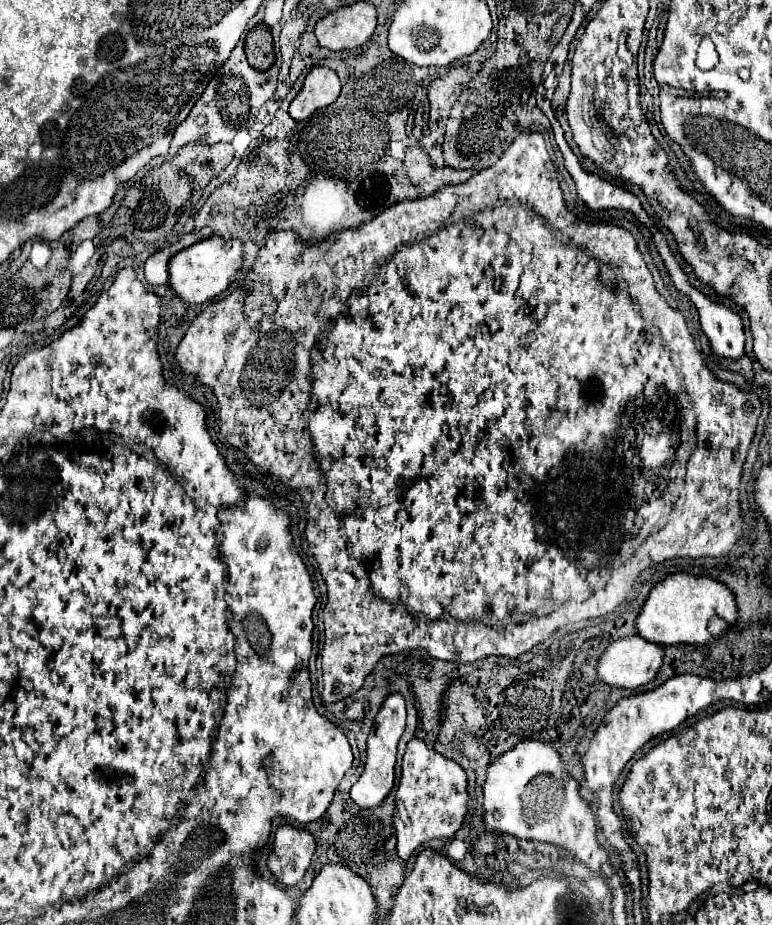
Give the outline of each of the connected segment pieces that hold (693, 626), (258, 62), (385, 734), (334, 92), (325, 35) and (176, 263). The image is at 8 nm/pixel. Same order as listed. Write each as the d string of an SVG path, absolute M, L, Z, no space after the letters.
M675 573L651 589L649 599L645 601L637 617L637 633L647 641L659 645L709 643L715 639L715 635L711 635L709 631L709 621L713 617L723 619L727 625L733 625L739 619L733 591L709 577Z
M259 23L255 29L251 29L245 37L245 55L253 69L265 71L275 61L275 49L273 49L273 37L267 25Z
M391 693L377 717L375 717L375 727L369 733L369 741L367 741L367 763L365 763L365 771L359 777L359 781L351 787L351 799L361 805L361 807L377 807L383 803L383 799L389 795L389 791L393 789L393 781L395 781L395 755L397 755L397 743L403 735L405 729L405 699L399 693Z
M317 65L307 73L299 95L291 101L289 115L295 121L303 121L309 115L313 115L317 109L323 109L329 103L333 103L339 97L339 91L341 91L341 83L337 73L329 67Z
M357 1L327 13L315 25L315 37L321 47L331 51L355 49L363 45L375 31L377 13L367 1Z
M211 235L203 241L197 241L185 249L181 249L179 253L175 253L169 259L169 269L167 269L169 287L187 305L201 305L201 303L217 297L219 293L223 293L229 287L229 283L241 271L241 249L243 249L241 241L237 241L237 239L225 241L217 235Z

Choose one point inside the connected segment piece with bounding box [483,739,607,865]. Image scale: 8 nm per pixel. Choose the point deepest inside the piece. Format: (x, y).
(538, 800)

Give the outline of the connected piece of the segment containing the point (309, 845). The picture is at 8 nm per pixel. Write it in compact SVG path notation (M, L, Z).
M282 823L275 831L275 843L267 855L267 865L281 885L295 885L303 879L315 847L315 837L311 833Z

